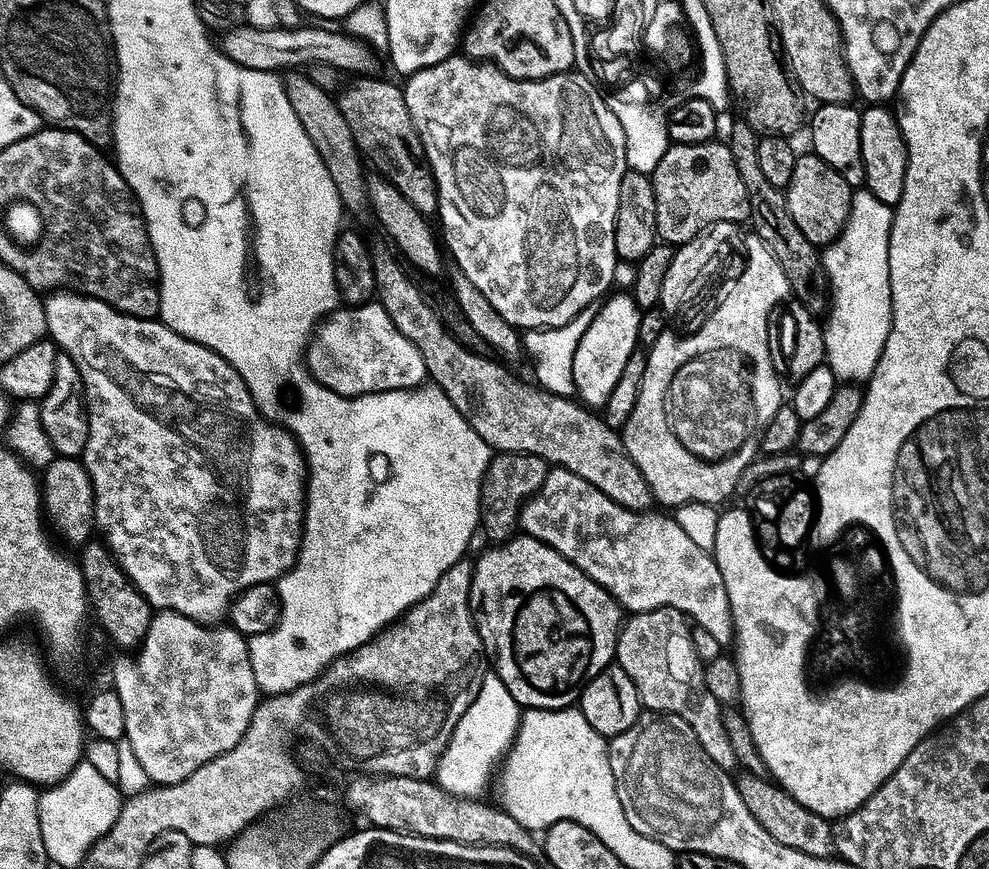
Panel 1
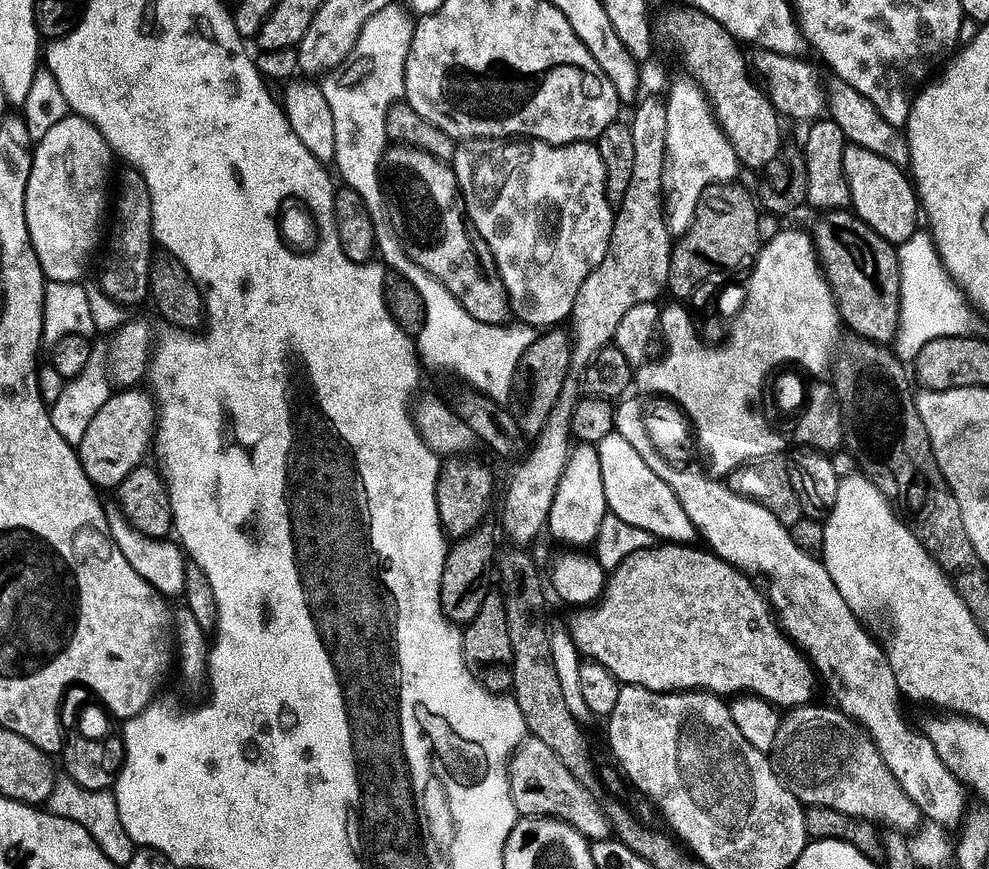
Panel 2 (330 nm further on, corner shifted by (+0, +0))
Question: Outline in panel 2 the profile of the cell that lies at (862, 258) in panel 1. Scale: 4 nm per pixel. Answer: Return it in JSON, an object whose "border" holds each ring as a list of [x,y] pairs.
{"border":[[[917,230],[910,242],[899,245],[898,251],[901,268],[901,316],[894,351],[901,360],[914,362],[927,343],[938,338],[969,335],[973,331],[973,309],[959,284],[948,272],[940,251],[932,241],[931,231]]]}

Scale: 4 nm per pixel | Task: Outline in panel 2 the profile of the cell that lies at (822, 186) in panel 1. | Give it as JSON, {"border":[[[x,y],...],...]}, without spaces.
{"border":[[[850,210],[821,213],[810,235],[816,244],[841,321],[859,339],[891,345],[900,328],[901,268],[899,251]]]}

